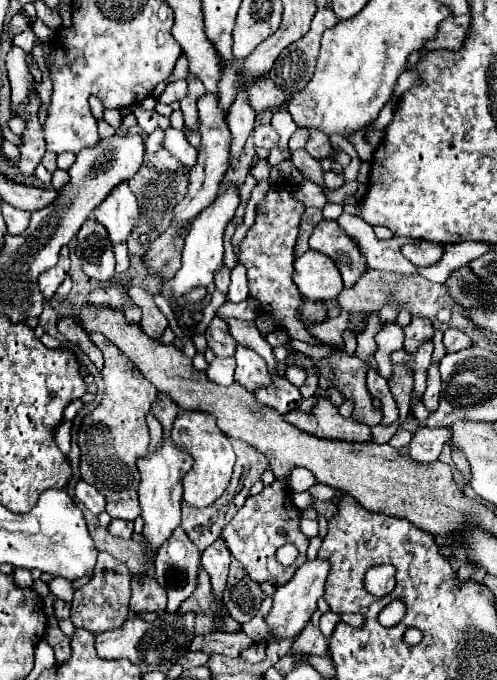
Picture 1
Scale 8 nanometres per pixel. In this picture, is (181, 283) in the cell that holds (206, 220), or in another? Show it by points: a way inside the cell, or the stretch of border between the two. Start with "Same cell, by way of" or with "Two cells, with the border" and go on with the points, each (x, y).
Same cell, by way of (188, 273)

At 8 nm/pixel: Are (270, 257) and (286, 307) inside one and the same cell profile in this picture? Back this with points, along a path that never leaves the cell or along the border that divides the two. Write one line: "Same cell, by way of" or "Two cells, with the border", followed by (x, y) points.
Same cell, by way of (283, 282)

